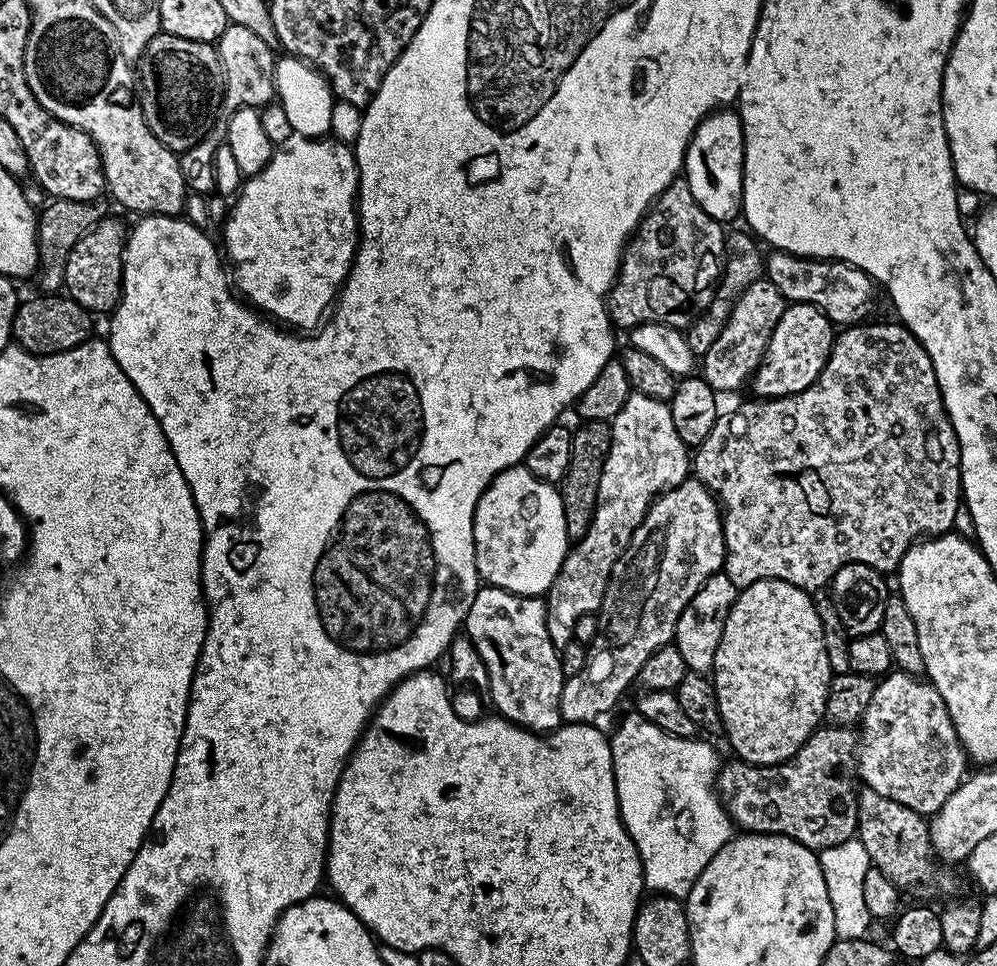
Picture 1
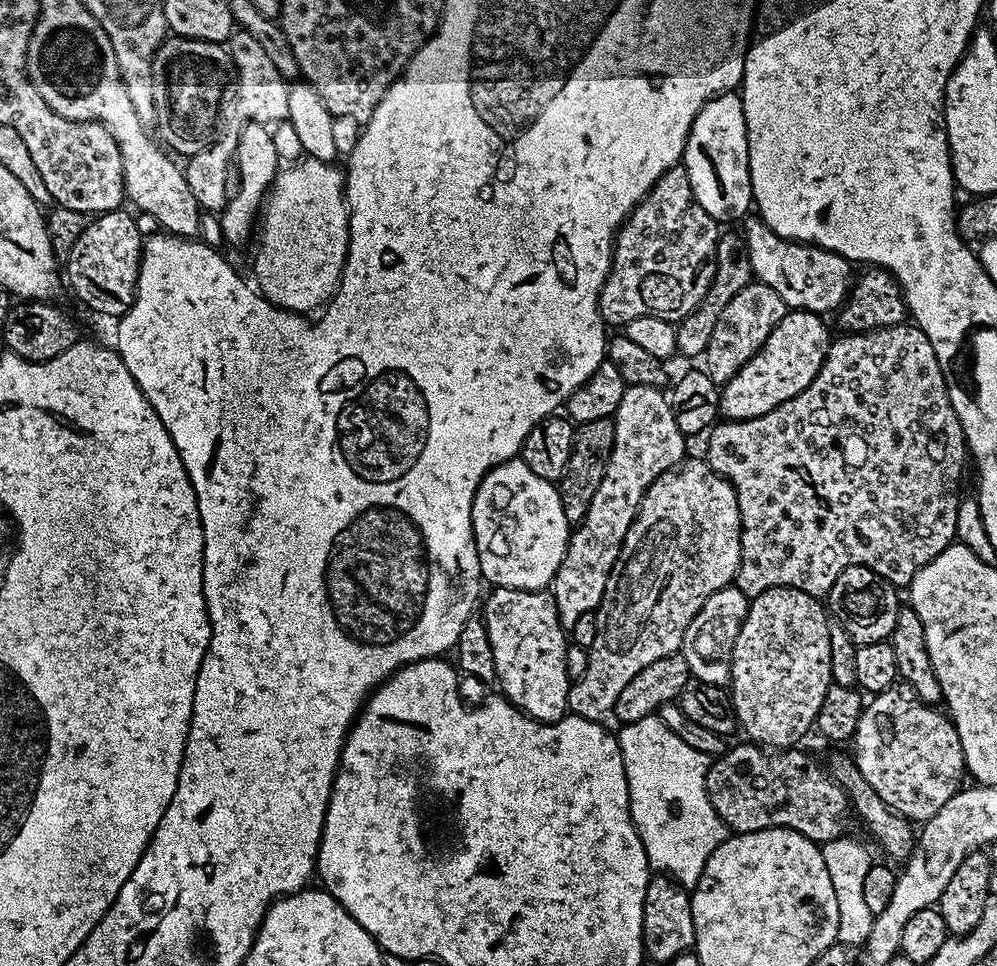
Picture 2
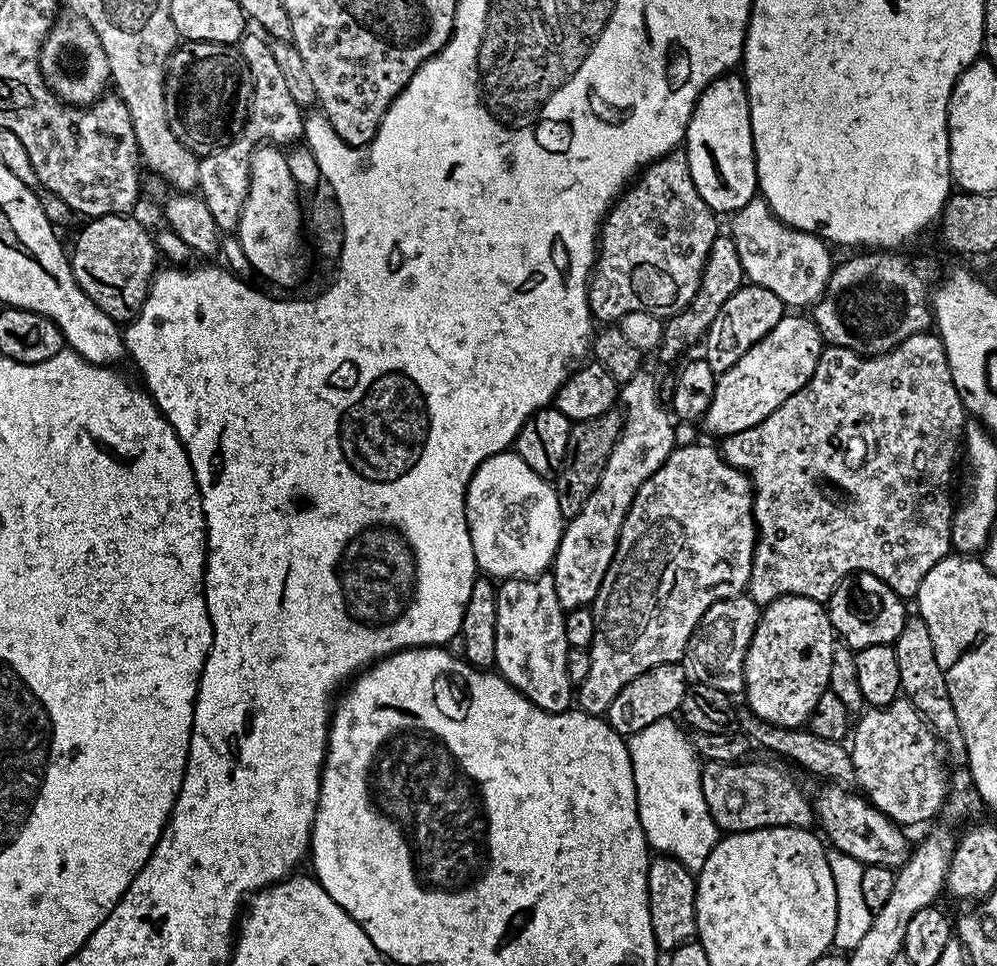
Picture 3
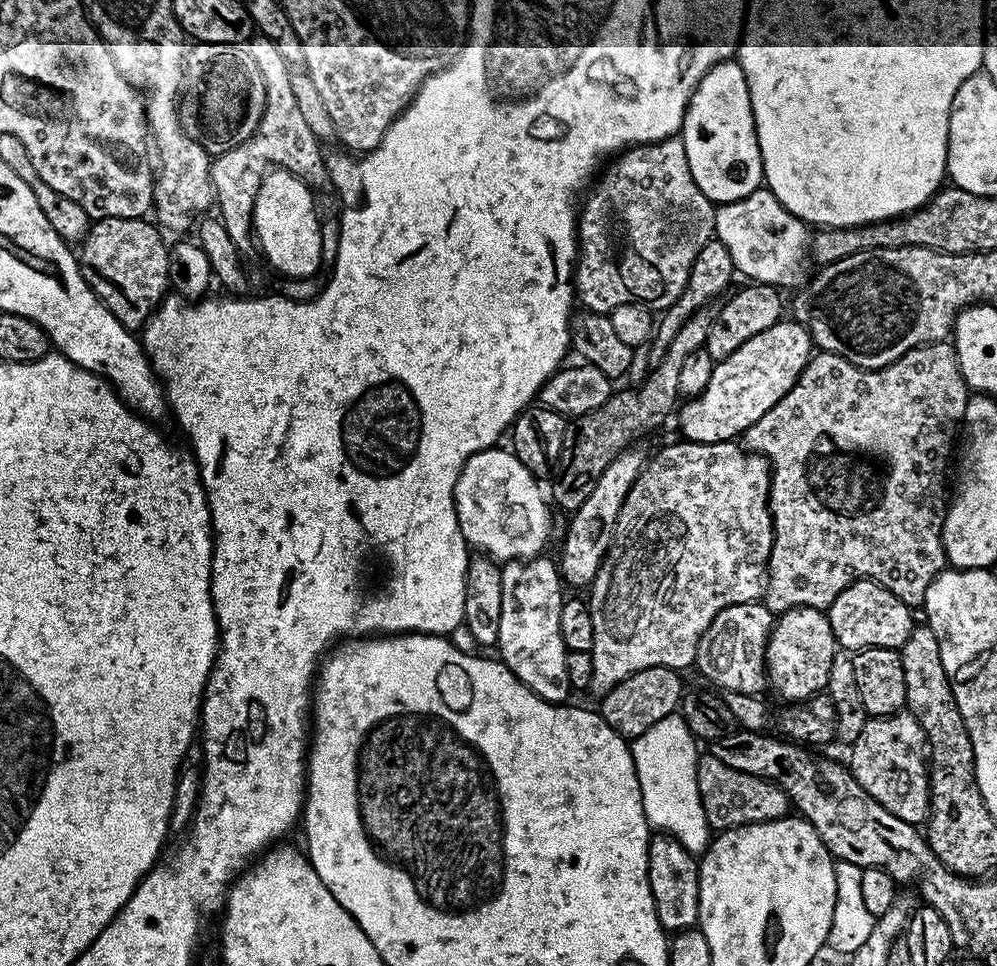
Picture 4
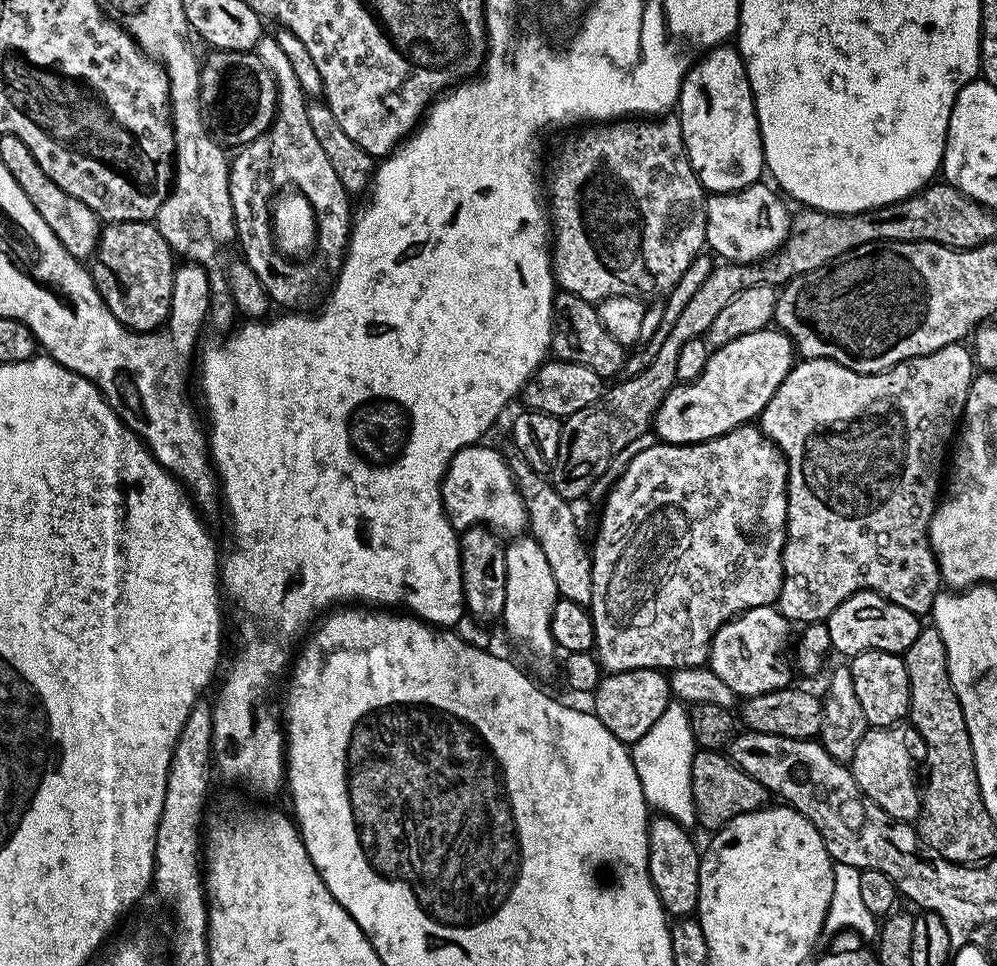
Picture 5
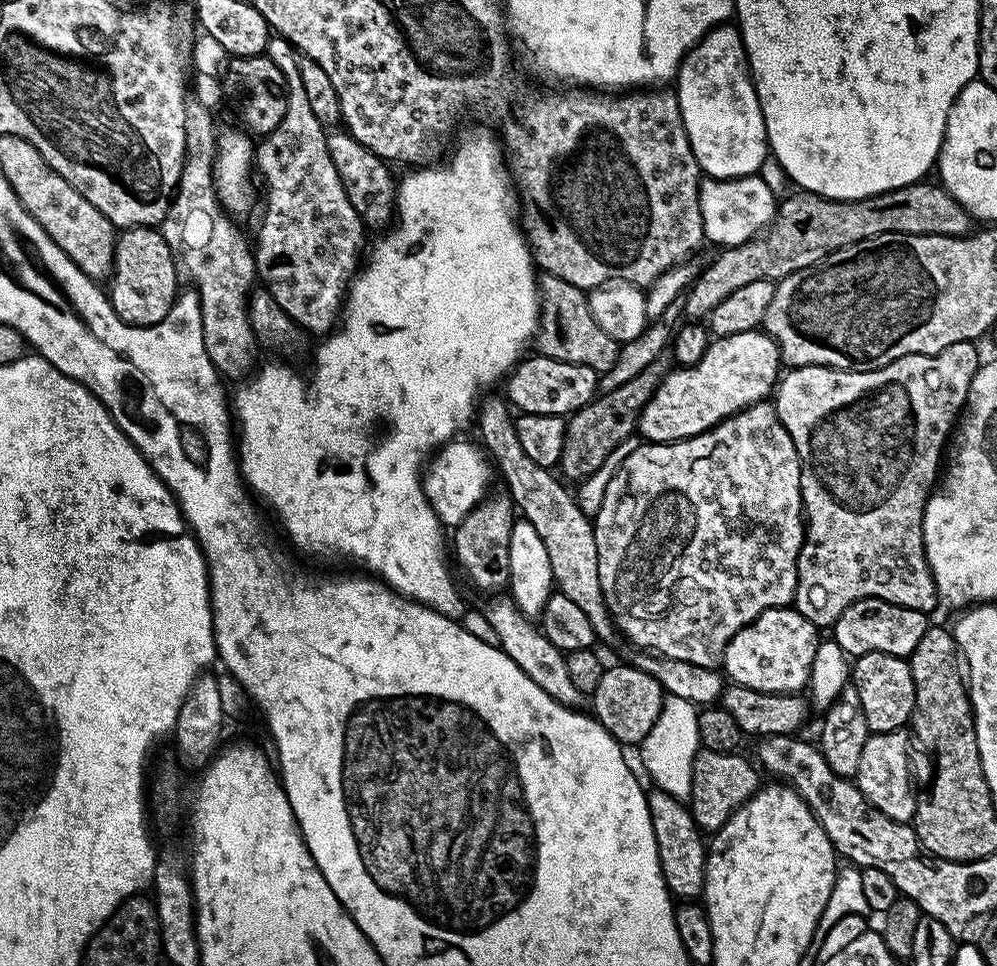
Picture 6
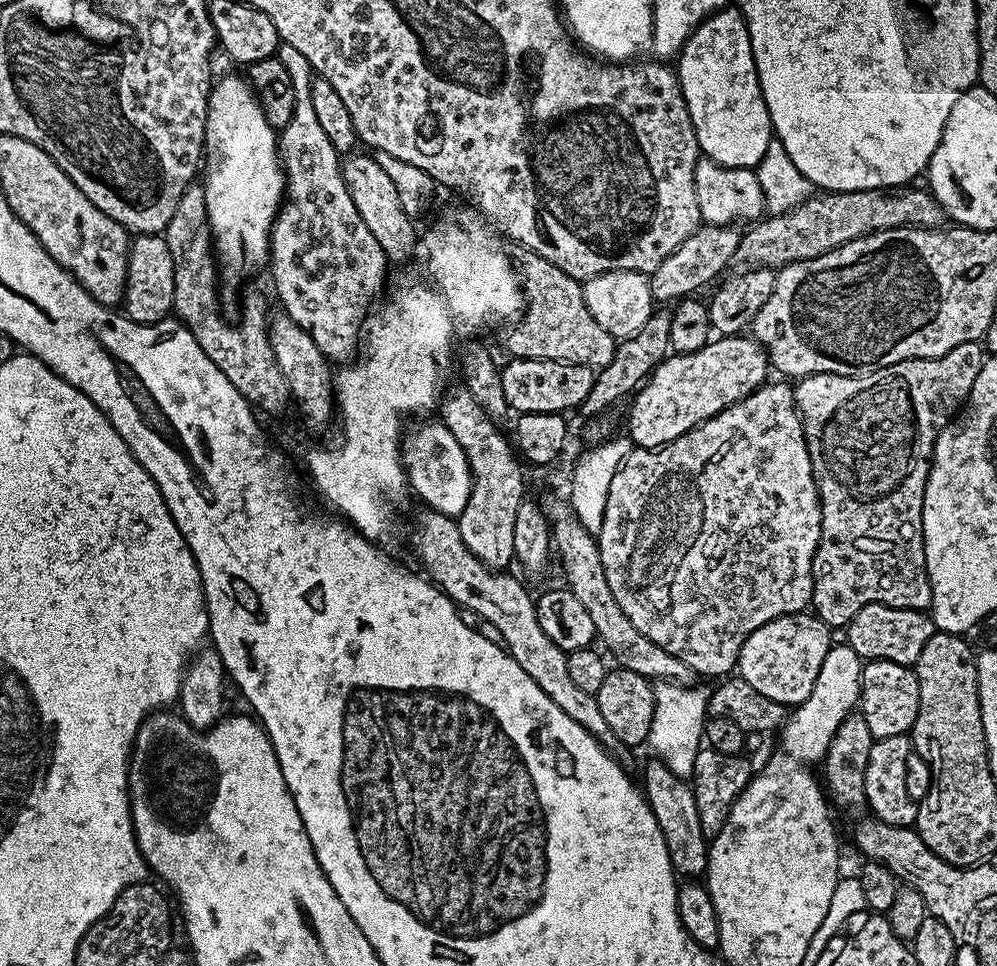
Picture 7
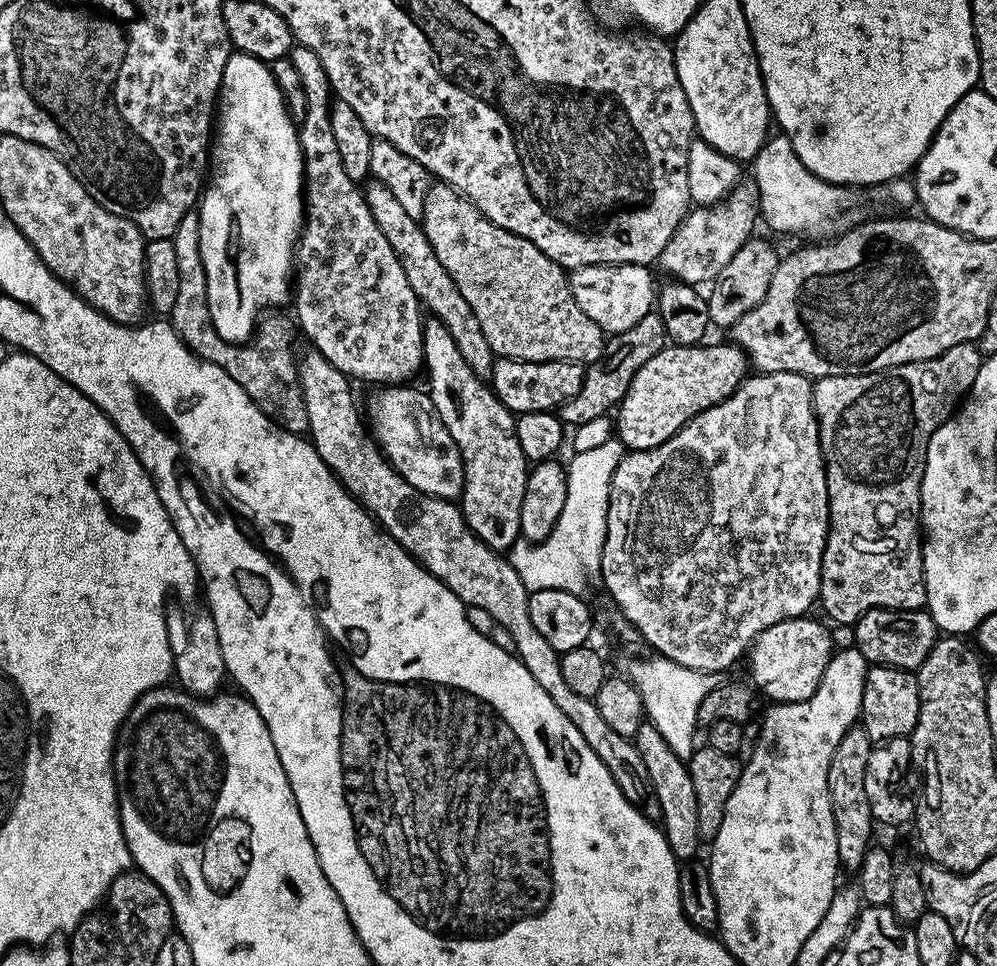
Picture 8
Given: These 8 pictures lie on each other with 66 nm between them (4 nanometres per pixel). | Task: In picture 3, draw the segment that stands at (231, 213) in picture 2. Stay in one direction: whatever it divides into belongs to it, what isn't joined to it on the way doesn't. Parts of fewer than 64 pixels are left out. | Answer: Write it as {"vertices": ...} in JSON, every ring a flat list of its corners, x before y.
{"vertices":[[273,144,259,145,249,156,248,190,236,237,254,272,280,286,298,283,306,268,306,256,300,251,302,214,298,196,300,189,290,173,285,151]]}

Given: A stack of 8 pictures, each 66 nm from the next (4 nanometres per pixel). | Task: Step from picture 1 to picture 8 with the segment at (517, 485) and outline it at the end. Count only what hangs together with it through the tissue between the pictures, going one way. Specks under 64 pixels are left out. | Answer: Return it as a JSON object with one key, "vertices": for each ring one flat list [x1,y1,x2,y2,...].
{"vertices":[[388,386,380,390,368,412,376,444,396,471,410,486,420,492,455,501,464,489,464,463,458,454,450,430,442,426,442,418,434,410,427,391,412,386]]}

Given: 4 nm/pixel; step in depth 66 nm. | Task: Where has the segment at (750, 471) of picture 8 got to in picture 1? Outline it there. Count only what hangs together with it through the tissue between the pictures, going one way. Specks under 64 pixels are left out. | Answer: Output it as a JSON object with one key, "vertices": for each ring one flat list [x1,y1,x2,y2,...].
{"vertices":[[689,478,653,500,610,574,608,589,598,613,600,632,592,639,588,664,582,675,565,679,560,703,560,719,564,724,599,721,599,716,606,715,619,702,620,695,639,677,646,658,675,641,681,614,698,594,700,587,723,569,725,557,722,508,702,481]]}

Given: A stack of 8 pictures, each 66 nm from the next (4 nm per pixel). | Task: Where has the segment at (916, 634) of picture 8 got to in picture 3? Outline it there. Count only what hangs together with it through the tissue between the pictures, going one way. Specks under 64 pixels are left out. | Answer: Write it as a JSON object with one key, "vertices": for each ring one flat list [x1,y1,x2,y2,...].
{"vertices":[[869,572,843,576,826,601,833,633,853,650,879,644,895,645,906,619,905,601,884,580]]}

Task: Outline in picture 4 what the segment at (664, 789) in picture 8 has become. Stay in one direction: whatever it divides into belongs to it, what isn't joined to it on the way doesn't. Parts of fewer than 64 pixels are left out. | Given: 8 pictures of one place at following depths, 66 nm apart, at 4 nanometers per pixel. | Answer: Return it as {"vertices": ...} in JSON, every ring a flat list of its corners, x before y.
{"vertices":[[656,834,648,841,648,881,654,898,654,910,665,933,675,934,684,928,697,927,700,915,700,865,697,857,682,842,667,834]]}

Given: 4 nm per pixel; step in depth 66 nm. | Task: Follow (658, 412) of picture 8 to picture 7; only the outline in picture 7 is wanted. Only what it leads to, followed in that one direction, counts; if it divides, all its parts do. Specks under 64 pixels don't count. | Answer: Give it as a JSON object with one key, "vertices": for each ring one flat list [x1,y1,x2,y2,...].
{"vertices":[[744,334,709,339,702,350,669,354,631,397,627,435,637,448,662,448,731,404,745,400,769,379,768,372,768,355]]}

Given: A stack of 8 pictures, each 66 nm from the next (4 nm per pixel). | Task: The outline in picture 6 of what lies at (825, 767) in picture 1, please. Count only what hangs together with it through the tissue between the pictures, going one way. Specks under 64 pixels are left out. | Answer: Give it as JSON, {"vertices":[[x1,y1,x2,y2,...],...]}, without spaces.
{"vertices":[[701,750,696,753,692,767,690,807,694,822,701,833,715,834,761,787,761,773,754,767,753,761,749,760,743,760,736,752]]}

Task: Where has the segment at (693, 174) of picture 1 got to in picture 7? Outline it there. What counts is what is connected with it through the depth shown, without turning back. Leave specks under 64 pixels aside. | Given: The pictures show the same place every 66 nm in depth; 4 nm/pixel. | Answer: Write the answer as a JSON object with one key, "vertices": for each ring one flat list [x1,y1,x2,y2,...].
{"vertices":[[739,7,720,8,690,34,678,53,680,89,701,153,727,168,755,169,774,138,762,98,748,24]]}

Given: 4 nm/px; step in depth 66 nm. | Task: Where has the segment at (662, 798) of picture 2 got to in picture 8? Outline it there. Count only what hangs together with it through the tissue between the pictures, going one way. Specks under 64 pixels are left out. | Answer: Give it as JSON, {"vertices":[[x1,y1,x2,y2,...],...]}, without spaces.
{"vertices":[[659,654,651,658,653,660,630,661,626,671,627,679,642,694,647,723,652,724,658,734,662,734,662,738,666,738,666,746,670,746,670,750,674,750,680,760,687,762,698,747,698,706,702,706,702,698,706,698,714,686,721,684,721,673,687,668]]}

